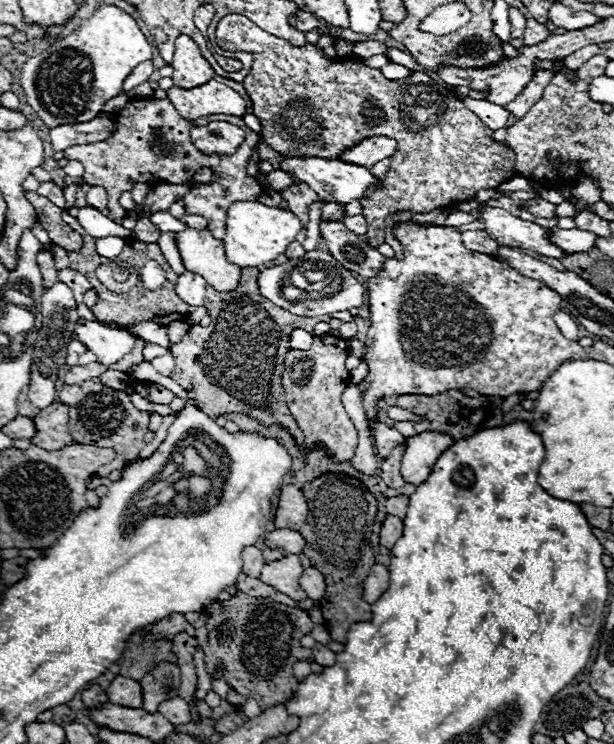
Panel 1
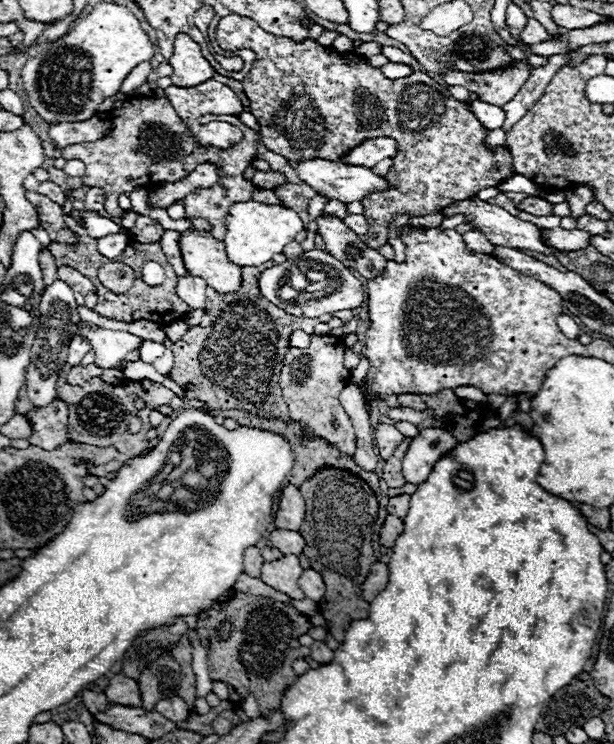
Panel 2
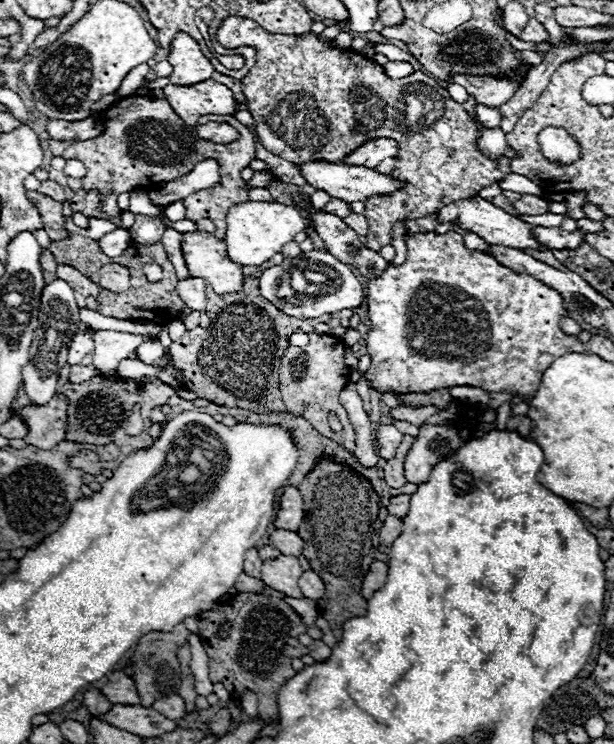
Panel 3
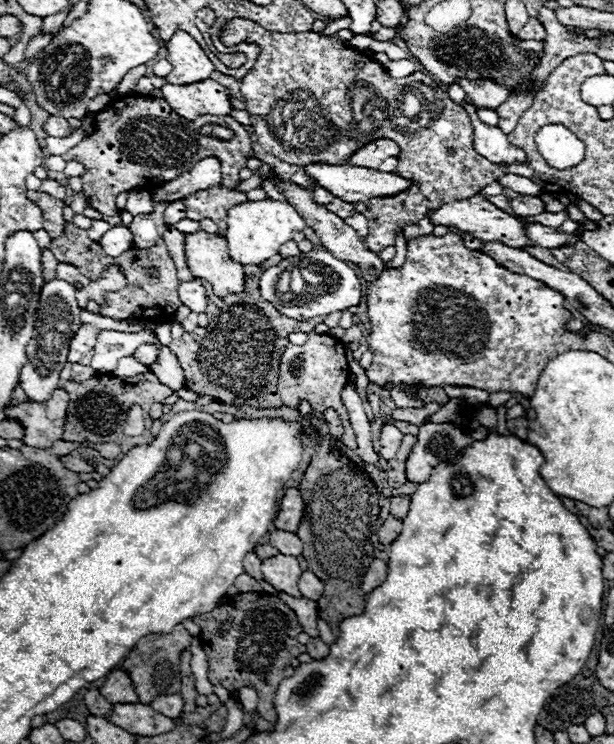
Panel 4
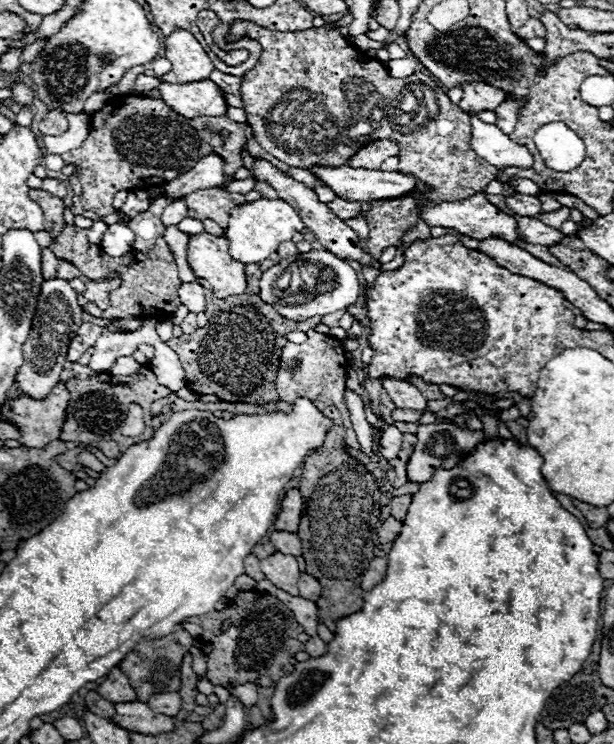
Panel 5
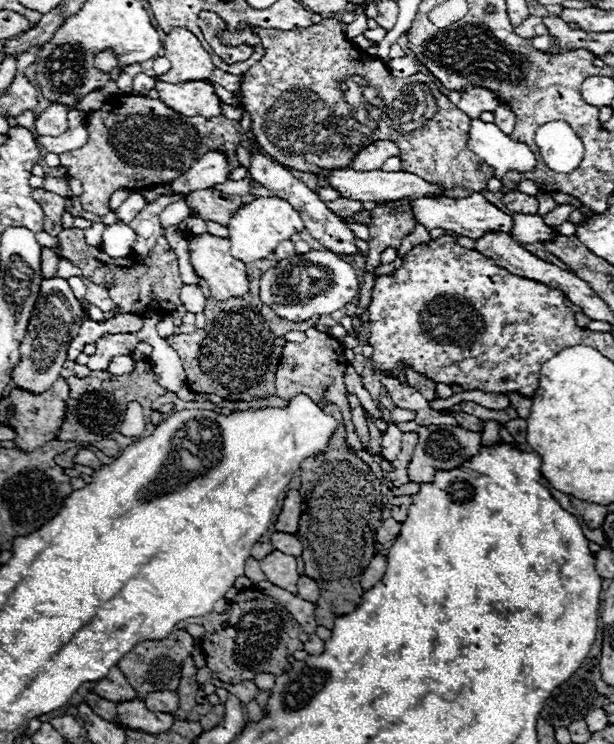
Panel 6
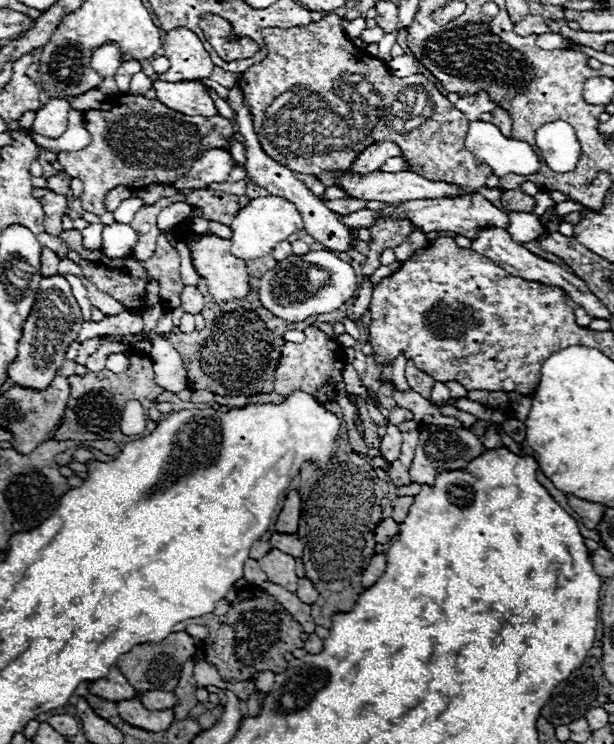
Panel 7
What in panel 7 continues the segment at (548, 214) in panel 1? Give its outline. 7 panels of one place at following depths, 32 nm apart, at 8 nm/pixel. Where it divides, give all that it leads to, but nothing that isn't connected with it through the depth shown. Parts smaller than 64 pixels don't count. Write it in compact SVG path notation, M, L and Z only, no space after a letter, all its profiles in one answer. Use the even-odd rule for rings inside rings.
M506 190L502 192L500 200L504 208L514 210L514 212L534 212L534 206L536 206L536 200L520 190Z

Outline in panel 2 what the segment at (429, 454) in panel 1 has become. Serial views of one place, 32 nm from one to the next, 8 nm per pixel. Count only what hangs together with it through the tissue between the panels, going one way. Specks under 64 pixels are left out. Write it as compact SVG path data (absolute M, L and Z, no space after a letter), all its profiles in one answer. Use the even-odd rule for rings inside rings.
M426 428L412 438L406 456L402 460L402 476L410 484L422 484L428 480L434 464L450 452L458 440L440 428Z

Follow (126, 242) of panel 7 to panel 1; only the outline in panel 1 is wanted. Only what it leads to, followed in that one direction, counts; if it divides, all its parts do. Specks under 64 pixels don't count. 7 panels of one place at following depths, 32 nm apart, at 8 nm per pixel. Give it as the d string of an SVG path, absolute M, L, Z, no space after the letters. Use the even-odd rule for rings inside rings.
M108 236L108 238L98 238L96 240L98 254L106 256L106 258L120 256L120 252L122 252L124 246L126 246L126 240L124 238L116 238L116 236Z

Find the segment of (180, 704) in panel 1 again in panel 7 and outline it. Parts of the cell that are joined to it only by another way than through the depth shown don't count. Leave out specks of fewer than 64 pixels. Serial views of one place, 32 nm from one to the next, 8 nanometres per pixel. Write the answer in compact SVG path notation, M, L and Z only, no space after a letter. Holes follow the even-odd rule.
M154 690L154 692L146 692L142 696L136 696L142 704L146 704L146 708L150 710L174 710L176 706L176 696L174 692L162 692L162 690Z

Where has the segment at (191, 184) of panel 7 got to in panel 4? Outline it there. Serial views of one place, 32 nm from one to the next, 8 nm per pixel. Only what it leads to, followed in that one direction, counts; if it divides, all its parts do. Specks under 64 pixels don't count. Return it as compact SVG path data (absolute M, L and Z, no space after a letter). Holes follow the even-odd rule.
M210 156L200 160L190 172L178 176L176 180L170 180L166 184L156 186L150 196L154 202L174 202L190 196L192 192L212 188L222 182L222 172L220 172L220 162Z

